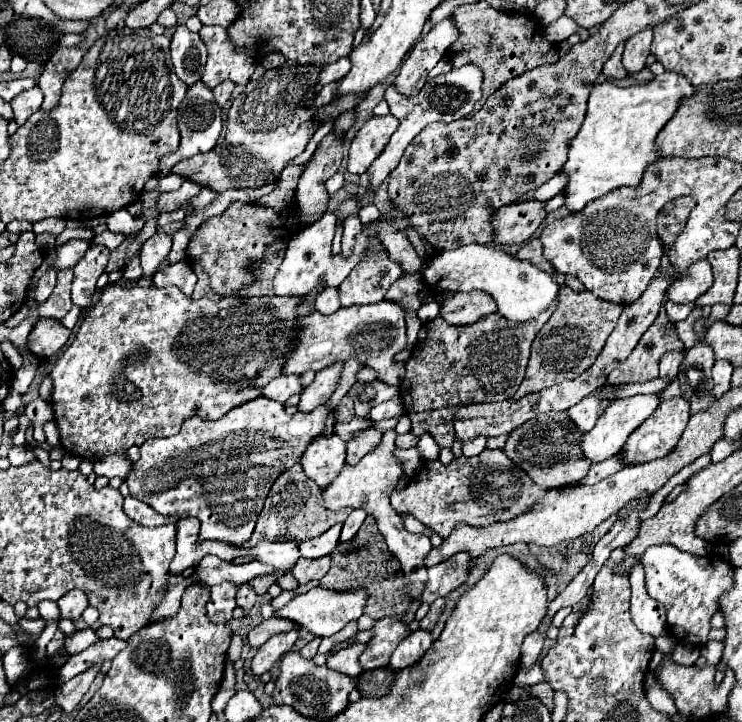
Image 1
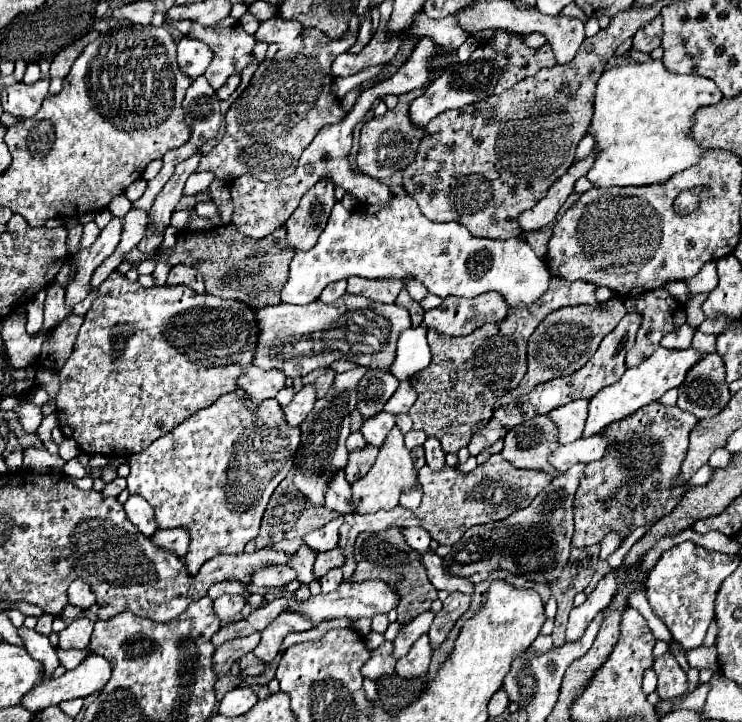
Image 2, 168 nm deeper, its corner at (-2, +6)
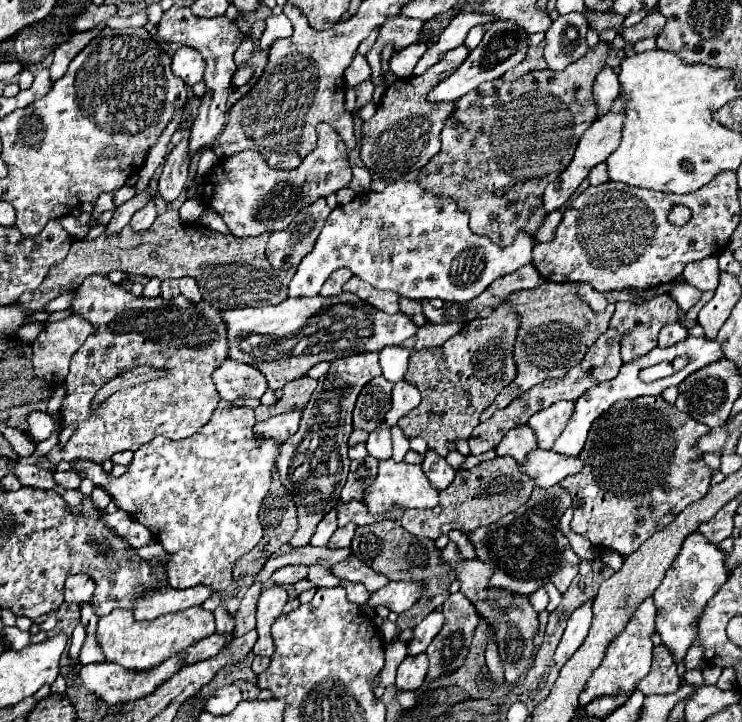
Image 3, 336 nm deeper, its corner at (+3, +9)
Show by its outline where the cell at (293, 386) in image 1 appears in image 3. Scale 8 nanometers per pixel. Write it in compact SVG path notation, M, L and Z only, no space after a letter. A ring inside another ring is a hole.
M224 360L220 368L212 374L220 398L234 402L238 398L260 398L268 384L258 368L248 364L238 364L236 360Z

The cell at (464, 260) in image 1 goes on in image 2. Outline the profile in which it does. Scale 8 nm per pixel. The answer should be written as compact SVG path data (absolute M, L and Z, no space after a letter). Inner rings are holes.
M395 195L385 205L359 205L347 211L341 203L335 203L329 223L321 233L317 245L309 251L295 253L291 261L289 281L281 291L281 301L293 305L307 305L319 299L321 291L335 281L349 279L349 277L367 277L367 279L417 279L421 281L433 295L445 297L477 297L487 291L497 291L505 295L509 307L519 303L533 303L537 301L549 287L551 271L543 259L539 259L529 243L521 237L513 237L507 241L493 241L493 239L479 239L473 237L467 227L461 223L433 223L429 221L417 207L415 199L405 195Z

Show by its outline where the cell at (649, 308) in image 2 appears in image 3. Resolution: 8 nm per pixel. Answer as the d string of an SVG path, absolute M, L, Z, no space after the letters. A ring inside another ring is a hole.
M658 294L652 300L644 302L644 304L632 304L632 302L618 302L616 304L616 312L610 320L610 326L616 328L622 334L622 342L620 342L620 354L624 362L632 362L638 360L640 356L648 354L648 350L658 346L658 332L662 326L672 324L672 322L680 322L684 312L680 312L678 304L668 296L668 294Z

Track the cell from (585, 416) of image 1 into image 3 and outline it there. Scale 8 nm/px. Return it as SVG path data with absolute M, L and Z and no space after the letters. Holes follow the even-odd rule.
M556 402L550 408L536 412L528 420L528 426L532 426L538 436L538 448L550 450L554 446L556 438L572 418L572 412L574 412L574 402Z

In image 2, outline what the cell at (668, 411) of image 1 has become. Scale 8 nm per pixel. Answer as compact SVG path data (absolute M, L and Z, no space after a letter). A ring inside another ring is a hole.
M653 401L637 413L611 423L605 429L611 443L603 459L585 465L583 479L575 493L573 545L597 545L611 531L617 531L621 539L625 539L637 527L655 523L669 515L689 491L687 483L677 485L673 477L679 475L689 445L689 433L697 423L699 419L695 415L681 411L677 405L667 407L659 401ZM613 491L617 491L617 495L613 495Z

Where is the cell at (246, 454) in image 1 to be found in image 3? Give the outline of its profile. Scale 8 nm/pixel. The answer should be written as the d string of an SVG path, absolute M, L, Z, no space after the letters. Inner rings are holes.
M220 400L212 418L192 436L184 440L168 440L156 436L142 448L134 452L128 472L120 478L104 474L98 464L86 460L74 460L96 486L106 488L120 510L132 514L140 524L144 524L164 550L170 554L168 562L168 582L172 588L190 588L198 584L208 584L216 592L222 592L232 582L232 568L236 560L254 548L262 540L262 524L258 520L260 504L270 490L272 470L276 468L276 458L280 456L282 444L272 438L260 438L254 434L254 422L250 420L250 408L234 406Z

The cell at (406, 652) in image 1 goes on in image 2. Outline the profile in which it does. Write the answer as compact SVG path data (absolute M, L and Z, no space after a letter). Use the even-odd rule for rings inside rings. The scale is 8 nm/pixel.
M423 635L415 645L413 649L401 657L397 661L397 675L403 677L403 679L415 679L415 677L421 677L429 671L429 663L431 663L431 655L433 655L433 649L429 645L429 637Z

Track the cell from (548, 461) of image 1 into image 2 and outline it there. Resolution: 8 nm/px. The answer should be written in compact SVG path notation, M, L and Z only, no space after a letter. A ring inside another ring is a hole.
M537 415L531 421L513 427L505 435L505 447L501 455L515 467L557 475L547 461L549 453L557 447L557 427L545 415Z

